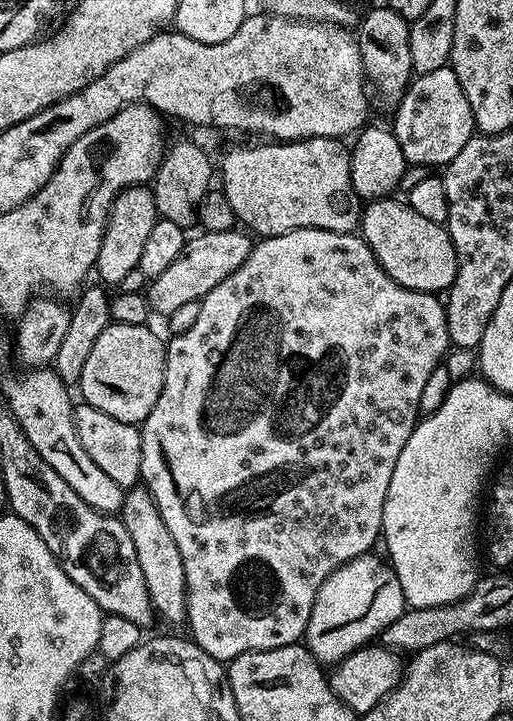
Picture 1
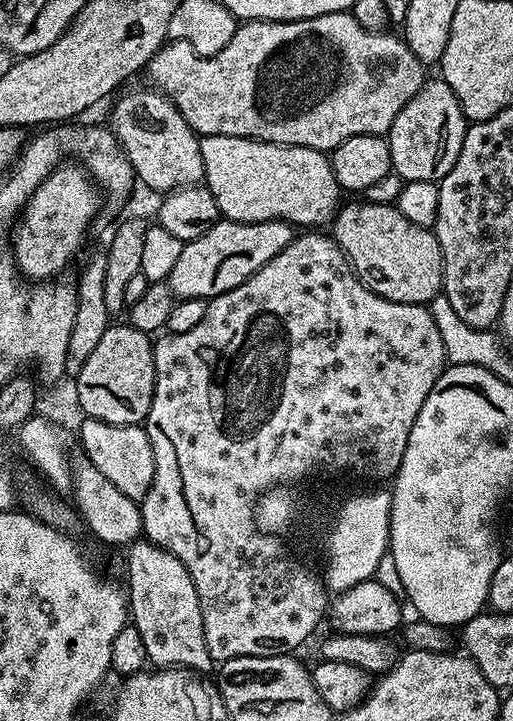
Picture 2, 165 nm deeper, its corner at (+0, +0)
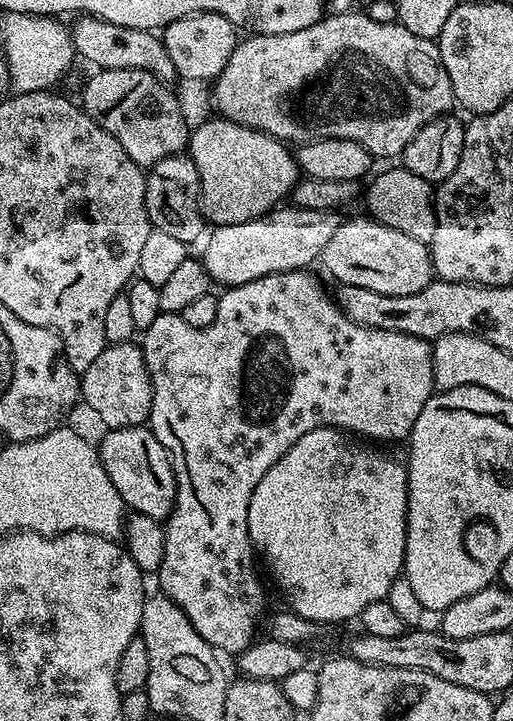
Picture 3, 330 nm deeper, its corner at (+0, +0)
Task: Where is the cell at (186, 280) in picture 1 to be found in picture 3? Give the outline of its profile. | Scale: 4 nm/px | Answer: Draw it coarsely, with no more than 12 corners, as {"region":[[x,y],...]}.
{"region":[[277,207],[207,233],[225,289],[321,259],[335,211]]}

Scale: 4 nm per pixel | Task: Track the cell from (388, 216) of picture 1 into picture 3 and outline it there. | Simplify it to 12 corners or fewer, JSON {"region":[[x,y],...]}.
{"region":[[364,214],[322,257],[337,285],[418,294],[429,245]]}

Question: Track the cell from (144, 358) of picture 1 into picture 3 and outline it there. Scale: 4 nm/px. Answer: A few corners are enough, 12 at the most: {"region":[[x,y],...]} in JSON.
{"region":[[139,343],[109,344],[82,373],[83,403],[105,429],[152,414]]}

